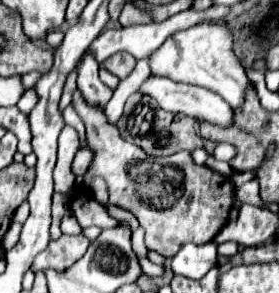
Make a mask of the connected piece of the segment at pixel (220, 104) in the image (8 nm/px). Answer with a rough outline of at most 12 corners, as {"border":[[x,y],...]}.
{"border":[[150,76],[138,92],[162,110],[232,124],[230,104],[202,86]]}

